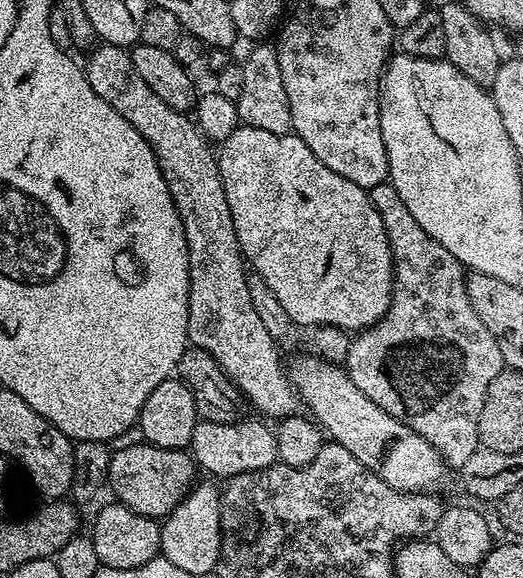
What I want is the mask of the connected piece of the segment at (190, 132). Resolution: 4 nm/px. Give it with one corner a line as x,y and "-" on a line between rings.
95,44
89,52
90,57
84,61
84,72
92,91
112,107
152,147
157,172
160,174
161,184
168,187
172,195
172,203
182,220
184,227
184,239
188,247
188,275
190,276
190,290
188,291
188,341
195,349
208,351
216,363
236,383
236,387
242,392
248,402
249,408
254,409
255,414
263,418
281,419
292,417
299,412
300,398
289,380
289,374
285,366
280,365
280,346
274,340
274,336
264,327
256,307
252,305
252,297
248,292
247,276
244,267
242,248
238,245
236,227
232,219
232,211
228,211
228,195
224,195
224,183
220,179
220,167
218,166
218,153
212,148
211,142
204,136
201,128
187,114
176,111
140,79
136,67
132,67
130,49
120,45

